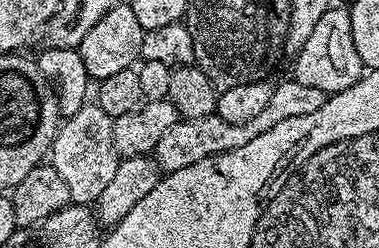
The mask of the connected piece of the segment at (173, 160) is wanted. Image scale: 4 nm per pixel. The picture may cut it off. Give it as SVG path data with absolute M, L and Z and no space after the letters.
M288 80L275 86L273 96L269 96L269 104L265 104L258 116L252 116L241 124L229 124L229 120L221 120L217 113L200 118L184 118L175 122L173 128L169 128L169 132L157 140L153 151L155 165L160 171L172 174L177 172L177 168L189 168L189 164L197 164L197 160L233 152L233 148L245 148L249 140L261 136L261 132L269 132L273 124L281 124L281 120L293 120L293 116L309 116L309 112L317 112L317 108L321 108L328 97L321 88L309 88L309 84Z

